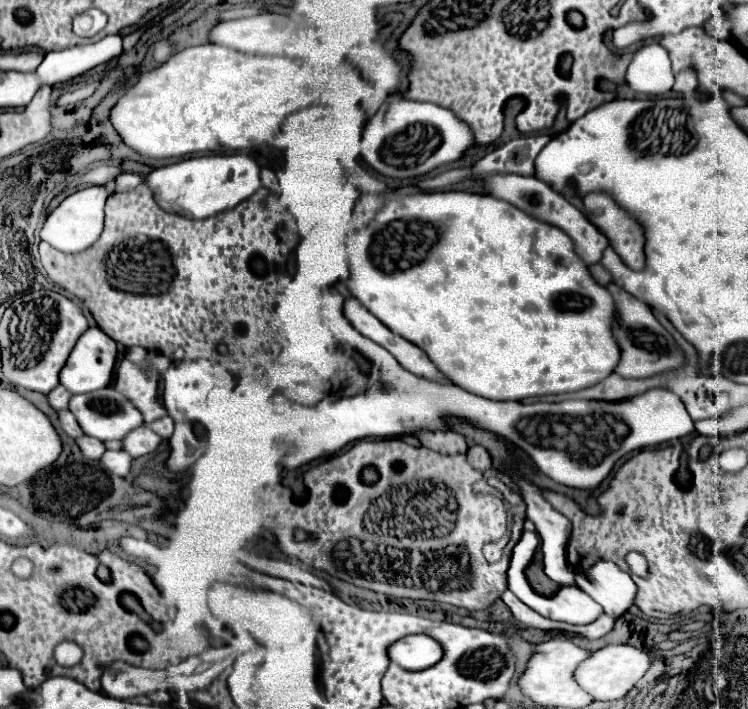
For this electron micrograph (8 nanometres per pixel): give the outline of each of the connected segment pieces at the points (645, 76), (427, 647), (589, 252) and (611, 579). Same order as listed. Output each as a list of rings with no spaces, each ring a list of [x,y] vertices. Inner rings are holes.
[[[644,46],[636,52],[634,60],[626,72],[628,84],[642,94],[666,94],[674,86],[674,74],[670,68],[670,58],[662,46]]]
[[[412,634],[404,636],[404,640],[398,640],[392,644],[390,652],[392,662],[400,664],[408,670],[426,670],[442,660],[444,650],[440,642],[436,642],[432,636],[426,634]]]
[[[506,174],[506,176],[492,176],[488,178],[488,194],[496,196],[500,200],[508,200],[510,204],[518,206],[520,210],[528,212],[530,216],[536,216],[544,222],[550,222],[558,228],[562,228],[568,236],[572,236],[574,244],[576,244],[576,252],[582,256],[582,260],[586,264],[596,264],[602,258],[604,248],[608,246],[608,240],[604,234],[598,232],[598,228],[594,224],[588,222],[588,218],[584,218],[584,214],[574,208],[562,194],[554,192],[546,182],[532,178],[532,176],[518,176],[518,174]],[[602,236],[602,240],[600,240]],[[598,240],[600,240],[600,256],[598,256]]]
[[[598,560],[586,572],[576,572],[574,578],[576,584],[612,618],[620,618],[634,604],[634,580],[610,560]]]

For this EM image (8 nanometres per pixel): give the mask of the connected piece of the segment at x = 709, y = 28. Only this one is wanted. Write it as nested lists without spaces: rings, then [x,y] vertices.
[[[722,12],[722,16],[714,16],[704,24],[704,30],[716,38],[716,40],[730,40],[732,30],[732,18],[728,12]]]

